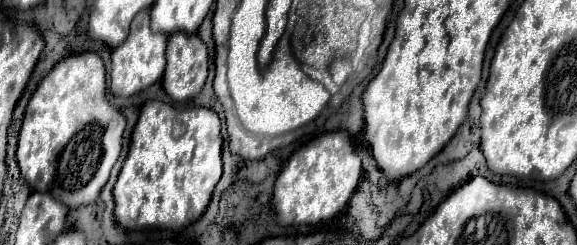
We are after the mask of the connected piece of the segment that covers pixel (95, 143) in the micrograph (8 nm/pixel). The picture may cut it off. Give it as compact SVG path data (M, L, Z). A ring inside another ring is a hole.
M98 53L70 55L40 79L28 101L16 161L34 191L48 191L68 207L94 203L122 151L126 117L106 97L106 71Z

